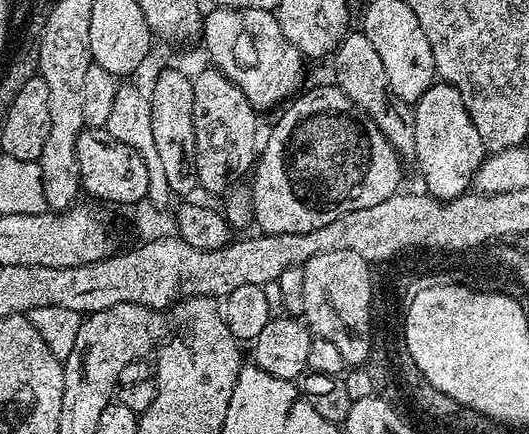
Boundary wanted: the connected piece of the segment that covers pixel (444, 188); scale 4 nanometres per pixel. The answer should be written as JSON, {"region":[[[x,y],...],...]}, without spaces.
{"region":[[[434,82],[418,98],[412,113],[414,126],[414,163],[424,175],[427,195],[437,200],[453,200],[473,187],[476,172],[486,157],[482,138],[470,122],[470,114],[462,102],[462,94],[454,86]]]}

